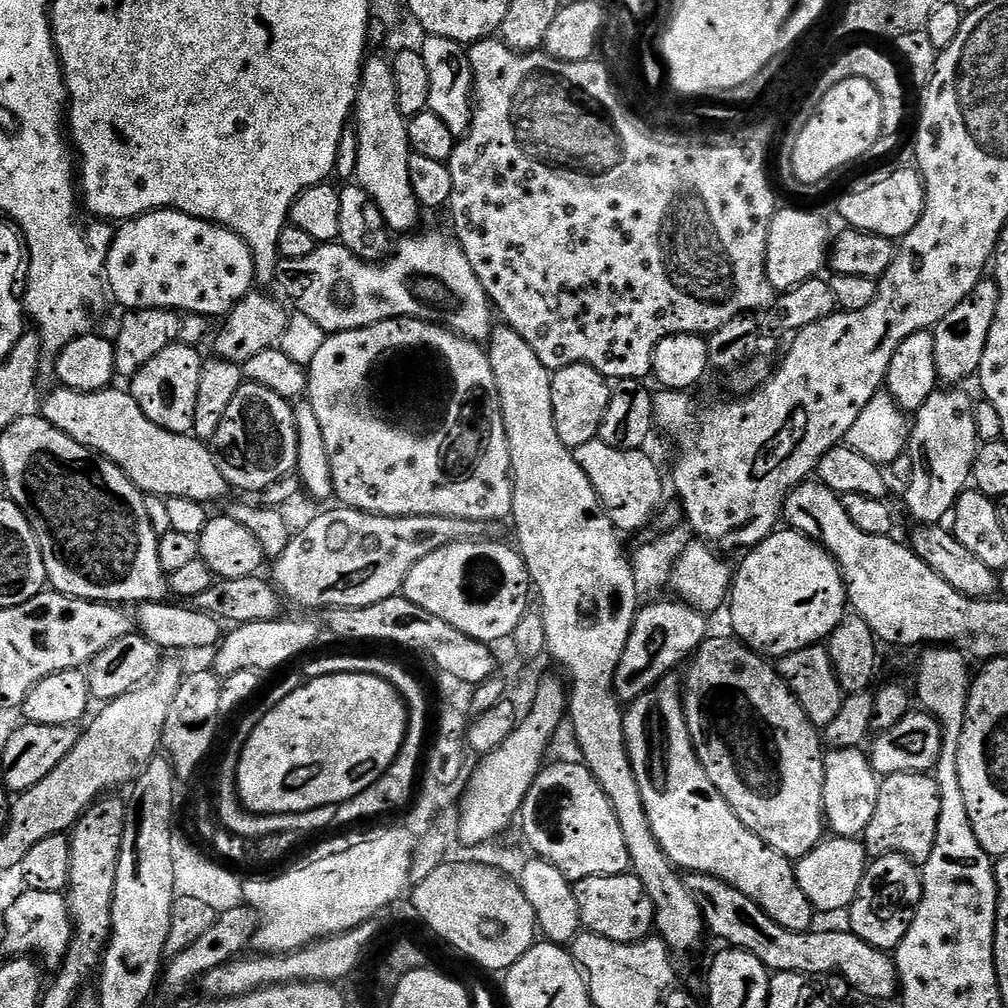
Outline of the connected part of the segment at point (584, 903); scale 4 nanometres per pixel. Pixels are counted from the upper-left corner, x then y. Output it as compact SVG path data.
M625 874L577 880L574 891L580 911L580 922L587 931L602 938L610 938L610 942L623 944L637 944L653 931L656 922L654 906L650 902L650 894L646 894L642 882L638 882L636 876Z

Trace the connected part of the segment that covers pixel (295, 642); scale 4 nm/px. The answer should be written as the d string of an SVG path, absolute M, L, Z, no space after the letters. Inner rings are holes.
M267 620L266 622L246 622L237 624L232 633L225 635L215 649L216 665L214 671L223 678L230 674L238 674L238 670L256 670L261 674L272 672L283 664L300 656L320 636L321 625L312 620Z

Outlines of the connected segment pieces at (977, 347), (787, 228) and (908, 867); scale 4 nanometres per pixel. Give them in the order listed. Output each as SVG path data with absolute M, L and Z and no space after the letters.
M982 278L974 290L970 290L970 294L966 294L966 298L962 298L962 302L958 302L958 306L954 306L954 310L950 310L950 314L946 314L946 318L936 324L932 332L934 362L936 375L943 383L944 380L948 383L945 385L959 385L956 384L959 380L967 376L975 377L979 373L982 350L986 350L986 338L990 334L990 326L994 326L999 301L1000 291L995 279Z
M777 207L770 222L770 234L766 238L766 278L777 293L788 292L812 277L819 277L823 268L830 260L830 245L834 232L828 229L828 224L816 212L803 212L800 208Z
M891 852L875 857L864 871L862 886L858 886L858 894L852 903L850 930L858 938L870 942L870 946L894 950L900 945L902 938L906 938L910 922L914 922L923 885L921 869L907 856Z

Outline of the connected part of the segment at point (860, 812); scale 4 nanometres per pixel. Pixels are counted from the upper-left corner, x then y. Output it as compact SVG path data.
M834 748L825 753L823 806L825 821L836 836L856 838L870 824L880 793L880 778L872 768L871 759L861 749Z

